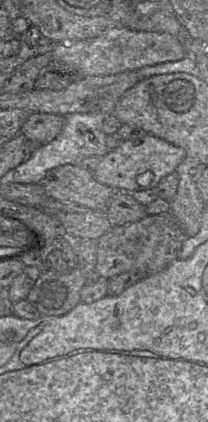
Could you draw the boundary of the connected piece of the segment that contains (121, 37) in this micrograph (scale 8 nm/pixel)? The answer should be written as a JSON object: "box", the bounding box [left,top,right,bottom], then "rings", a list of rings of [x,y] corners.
{"box":[52,27,186,77],"rings":[[[116,27],[95,38],[58,43],[52,52],[52,61],[67,64],[75,69],[80,77],[89,77],[137,71],[147,66],[176,62],[186,56],[186,50],[179,39],[171,34]]]}

